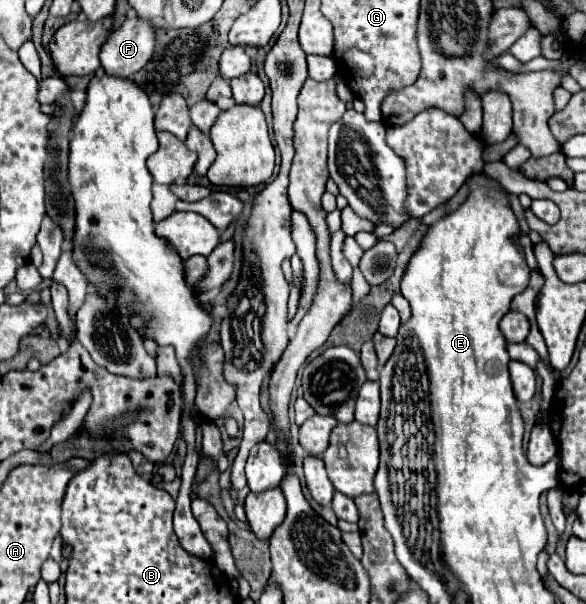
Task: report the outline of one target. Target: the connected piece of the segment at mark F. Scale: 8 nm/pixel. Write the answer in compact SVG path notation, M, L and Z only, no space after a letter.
M127 19L101 47L105 73L131 77L141 71L155 51L155 29L147 19Z

